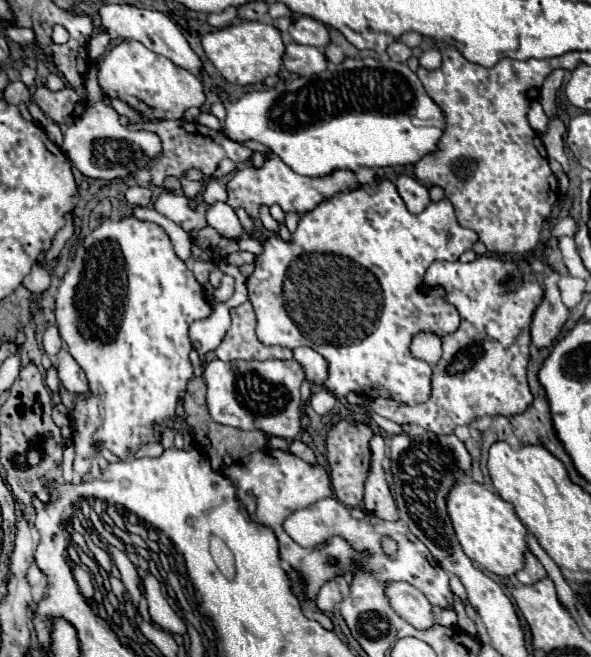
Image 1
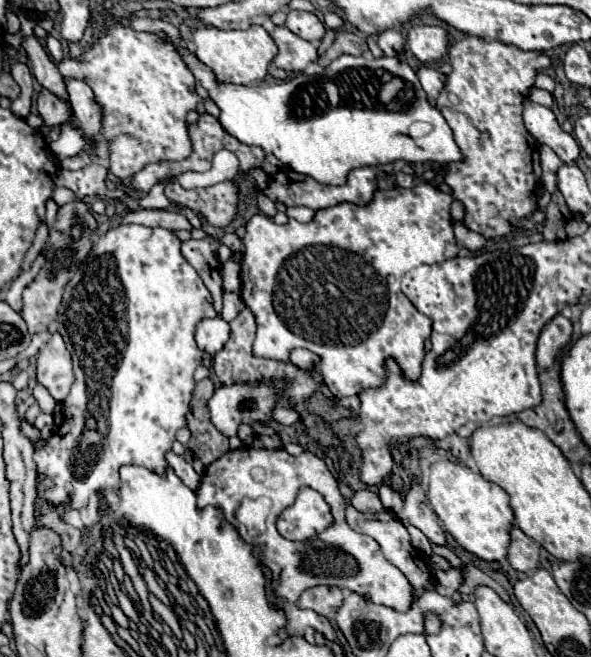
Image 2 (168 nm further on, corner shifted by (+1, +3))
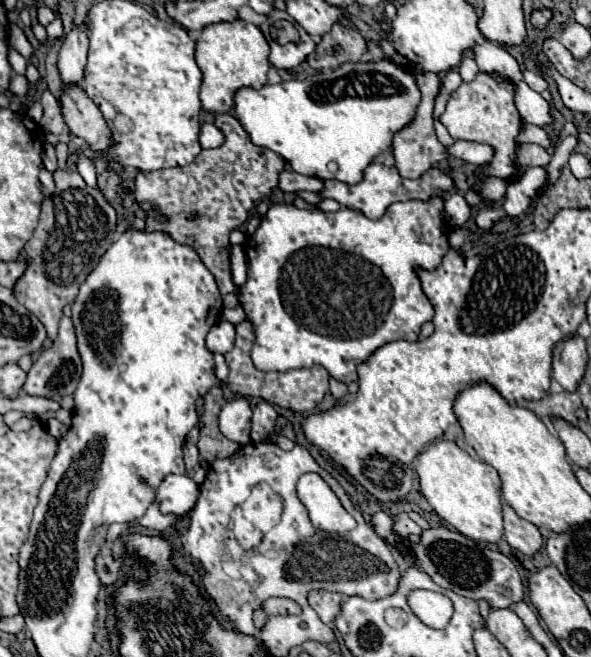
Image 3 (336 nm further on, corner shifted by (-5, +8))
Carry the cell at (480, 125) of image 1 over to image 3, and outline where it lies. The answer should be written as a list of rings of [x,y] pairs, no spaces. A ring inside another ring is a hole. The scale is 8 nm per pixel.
[[[478,74],[472,82],[464,82],[458,90],[454,90],[448,98],[446,110],[440,116],[440,122],[446,126],[454,140],[472,140],[486,142],[494,146],[496,154],[488,166],[488,174],[500,178],[512,178],[514,174],[514,158],[516,158],[516,142],[514,138],[520,132],[520,116],[514,104],[514,84],[500,74]]]

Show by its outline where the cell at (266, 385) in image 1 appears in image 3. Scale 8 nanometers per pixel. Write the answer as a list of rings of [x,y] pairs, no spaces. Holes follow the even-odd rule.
[[[236,398],[226,402],[220,412],[220,430],[228,440],[236,440],[238,444],[250,442],[250,418],[252,408],[244,398]]]

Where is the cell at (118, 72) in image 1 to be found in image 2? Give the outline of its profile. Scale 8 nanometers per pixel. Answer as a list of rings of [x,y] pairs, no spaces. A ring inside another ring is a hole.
[[[106,15],[108,33],[94,41],[94,45],[80,57],[72,61],[62,61],[58,71],[64,77],[86,79],[92,87],[98,103],[104,109],[104,139],[108,141],[108,155],[110,155],[110,171],[124,179],[138,173],[144,165],[154,161],[180,161],[190,155],[190,139],[186,131],[186,115],[188,111],[196,109],[200,97],[196,93],[196,79],[188,71],[188,67],[180,61],[174,45],[158,37],[156,33],[138,33],[132,27],[120,27],[110,15]]]

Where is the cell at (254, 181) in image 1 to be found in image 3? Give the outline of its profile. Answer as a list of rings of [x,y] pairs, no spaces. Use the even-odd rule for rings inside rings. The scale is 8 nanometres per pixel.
[[[372,162],[366,168],[366,172],[364,172],[364,180],[362,182],[350,186],[350,184],[338,182],[338,180],[326,180],[324,182],[324,190],[320,192],[320,196],[322,198],[334,198],[342,206],[352,208],[352,210],[358,210],[358,212],[362,212],[364,216],[368,216],[372,220],[378,220],[378,218],[384,216],[386,208],[390,204],[394,204],[394,202],[404,202],[404,200],[430,200],[432,196],[442,196],[444,192],[450,192],[450,190],[454,190],[454,180],[450,178],[448,172],[444,172],[440,168],[430,168],[420,178],[408,180],[408,178],[402,178],[394,166],[388,168],[384,164]]]

